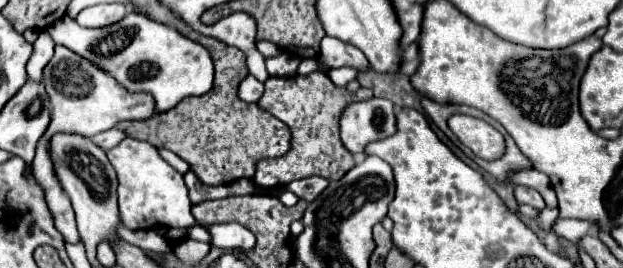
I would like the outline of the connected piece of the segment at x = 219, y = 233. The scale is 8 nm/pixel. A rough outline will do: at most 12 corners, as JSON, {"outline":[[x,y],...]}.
{"outline":[[242,224],[206,228],[216,248],[254,248],[256,236]]}

